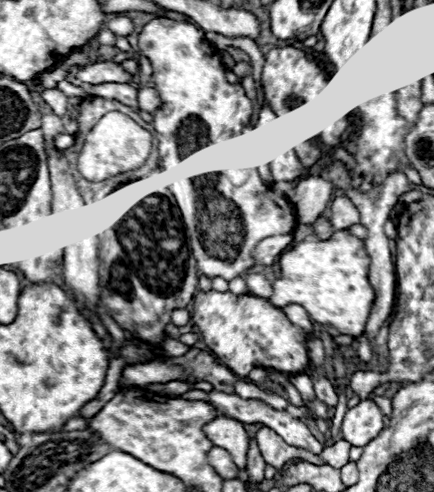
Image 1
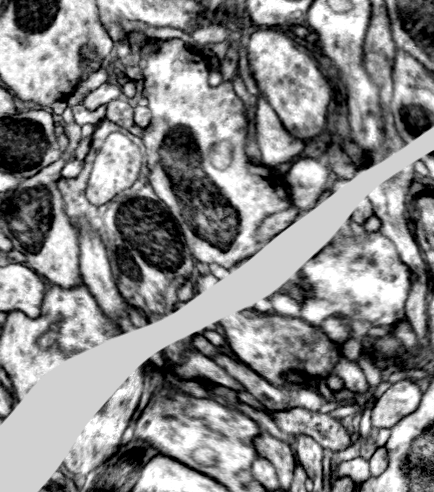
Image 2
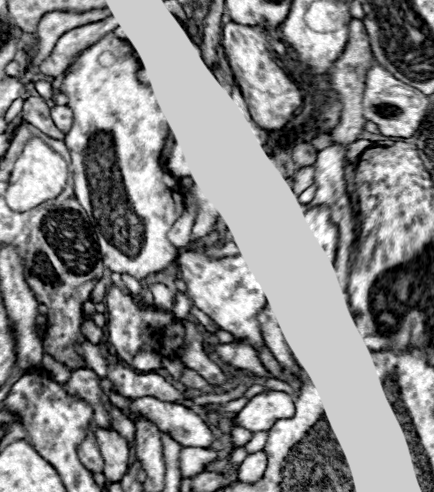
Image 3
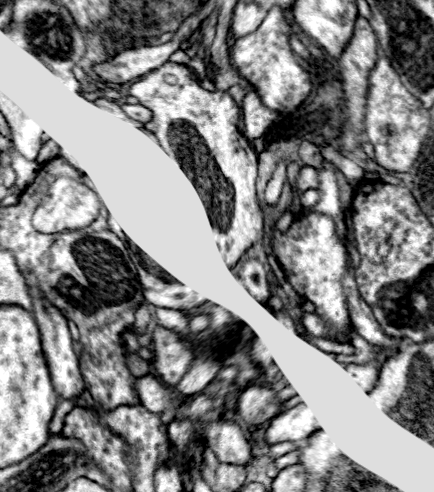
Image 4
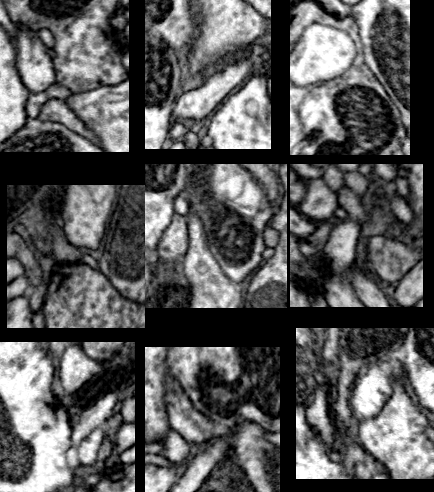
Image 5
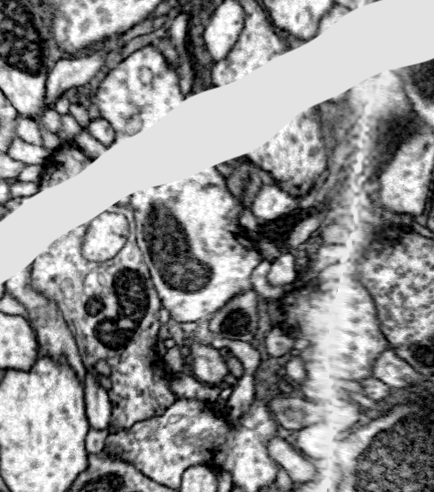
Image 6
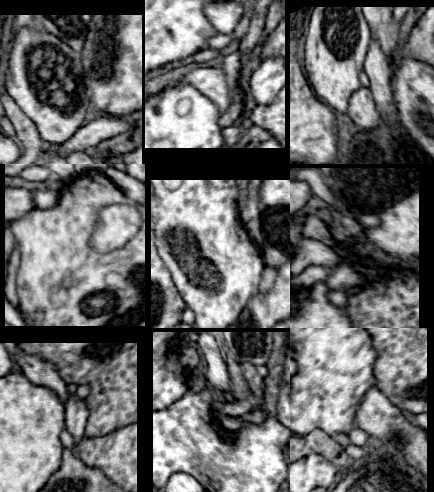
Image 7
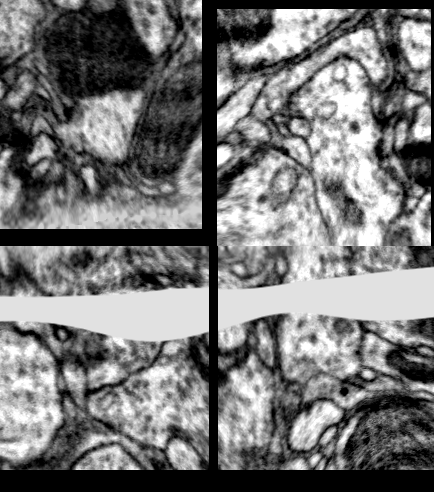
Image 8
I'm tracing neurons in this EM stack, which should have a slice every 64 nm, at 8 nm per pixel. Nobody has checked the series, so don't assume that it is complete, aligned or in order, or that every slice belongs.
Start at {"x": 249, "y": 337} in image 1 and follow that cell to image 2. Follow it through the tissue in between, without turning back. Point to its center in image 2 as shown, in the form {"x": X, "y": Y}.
{"x": 264, "y": 344}

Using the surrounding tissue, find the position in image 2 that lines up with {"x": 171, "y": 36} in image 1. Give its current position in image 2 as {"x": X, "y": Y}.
{"x": 161, "y": 53}

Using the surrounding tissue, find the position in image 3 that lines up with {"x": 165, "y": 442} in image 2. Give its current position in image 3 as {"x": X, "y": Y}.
{"x": 23, "y": 426}

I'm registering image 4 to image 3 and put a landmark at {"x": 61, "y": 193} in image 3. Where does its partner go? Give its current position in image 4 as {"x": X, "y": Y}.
{"x": 90, "y": 219}

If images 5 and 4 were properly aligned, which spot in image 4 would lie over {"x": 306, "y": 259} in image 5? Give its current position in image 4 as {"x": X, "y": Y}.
{"x": 178, "y": 439}

